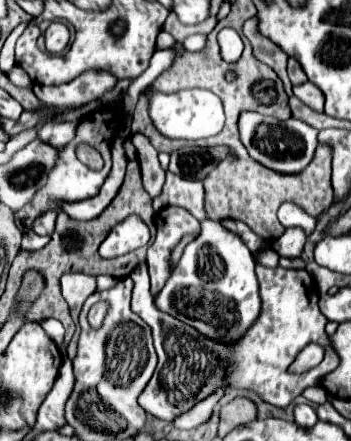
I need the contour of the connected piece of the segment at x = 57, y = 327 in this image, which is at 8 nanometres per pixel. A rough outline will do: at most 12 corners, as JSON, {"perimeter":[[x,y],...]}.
{"perimeter":[[43,320],[43,330],[55,344],[65,344],[65,328],[57,320]]}

